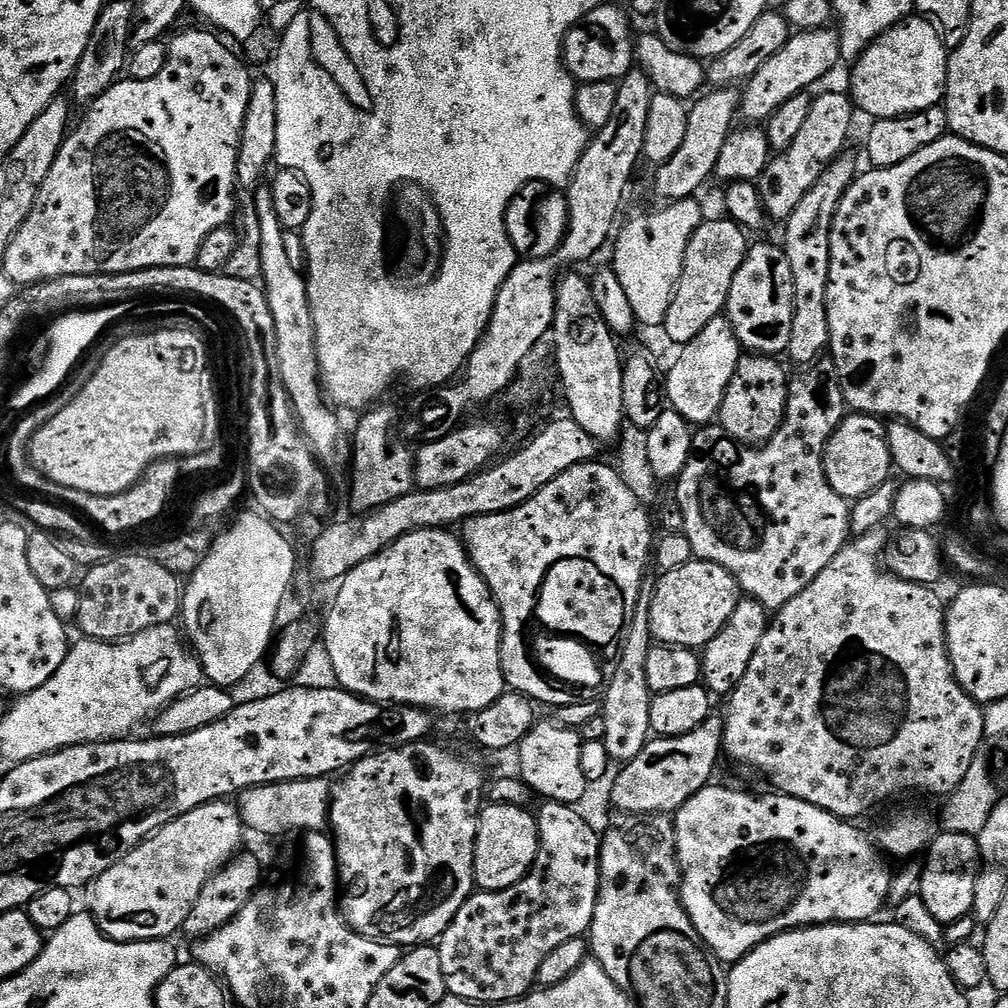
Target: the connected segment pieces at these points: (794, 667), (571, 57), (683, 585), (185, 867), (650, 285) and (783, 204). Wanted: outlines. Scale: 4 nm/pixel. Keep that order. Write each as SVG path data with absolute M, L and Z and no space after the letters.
M883 527L870 530L866 534L849 539L842 551L834 554L834 562L830 562L830 566L826 566L826 570L822 570L822 574L818 574L818 578L814 578L814 582L810 582L810 586L806 586L806 590L802 590L802 594L798 594L798 598L790 598L790 602L786 602L786 606L782 606L771 617L768 629L762 635L762 640L758 644L758 648L754 651L754 656L750 660L750 666L746 669L746 674L742 675L742 680L727 697L728 716L724 720L724 747L723 751L736 764L749 764L752 768L757 768L770 783L773 784L777 793L793 796L802 802L810 802L810 806L818 806L822 810L826 810L830 814L839 816L842 820L849 822L859 821L859 816L867 814L871 808L876 808L879 804L884 804L887 800L892 800L895 796L900 796L903 792L925 792L928 796L941 796L947 798L951 796L953 790L960 785L962 778L966 778L966 770L970 770L970 766L981 755L980 743L986 740L984 735L984 708L971 696L964 693L964 687L956 681L956 675L952 669L952 663L948 657L948 629L946 627L946 604L940 601L940 596L936 593L935 587L926 584L915 584L909 580L903 580L901 576L893 576L887 567L882 563L882 557L890 543L890 536L884 533Z
M605 2L590 10L590 14L582 17L565 34L564 65L577 85L586 82L619 82L626 73L633 71L636 60L636 40L632 36L633 17L621 8L612 2Z
M693 559L678 570L663 573L656 580L650 606L650 630L653 641L669 646L703 649L719 634L742 599L739 584L722 566L709 560Z
M224 798L213 800L211 804L203 804L182 814L178 819L171 820L142 841L137 848L128 849L118 863L98 877L90 888L90 915L109 940L116 940L119 944L135 944L138 940L168 940L175 932L179 933L183 929L208 877L219 872L241 851L240 839L246 836L246 829L239 811L228 804L231 803Z
M689 198L677 200L667 206L656 206L653 212L640 212L628 221L623 221L618 235L615 237L616 249L612 252L611 268L618 274L618 282L622 282L622 290L626 290L626 298L630 298L630 306L634 306L637 321L643 326L658 326L664 323L666 310L670 310L672 295L676 289L678 278L682 274L682 262L686 258L686 246L690 246L690 238L698 230L706 213L700 209L699 199Z
M845 91L844 93L824 92L813 99L810 115L806 118L804 125L802 125L801 132L797 133L797 137L794 138L794 141L784 152L779 152L769 159L768 166L758 181L764 209L772 220L774 218L780 220L780 222L787 221L788 216L797 208L802 198L820 180L825 167L830 165L836 157L843 153L845 149L843 147L852 128L854 114L856 115L856 107L852 103L851 95Z

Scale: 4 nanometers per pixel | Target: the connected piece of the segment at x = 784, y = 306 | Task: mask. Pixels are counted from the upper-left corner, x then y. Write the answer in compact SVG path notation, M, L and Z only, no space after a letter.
M753 243L749 247L738 274L734 274L734 286L730 286L726 317L740 340L741 349L773 358L787 353L794 318L794 274L779 243Z

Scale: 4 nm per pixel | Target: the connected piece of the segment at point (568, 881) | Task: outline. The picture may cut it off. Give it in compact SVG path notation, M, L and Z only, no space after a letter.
M544 800L541 805L540 812L535 813L540 849L532 869L517 884L501 892L473 891L438 941L449 996L468 1000L474 1006L503 1006L511 1000L521 1000L533 991L536 971L546 962L546 954L562 946L562 942L570 942L570 938L584 936L592 927L600 893L601 833L592 829L579 807L553 800Z

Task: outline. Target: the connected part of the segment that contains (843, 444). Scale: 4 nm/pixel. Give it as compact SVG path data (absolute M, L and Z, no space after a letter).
M845 415L824 447L824 473L833 490L843 500L855 502L870 494L870 490L878 490L878 486L889 480L893 472L885 421L878 416Z

